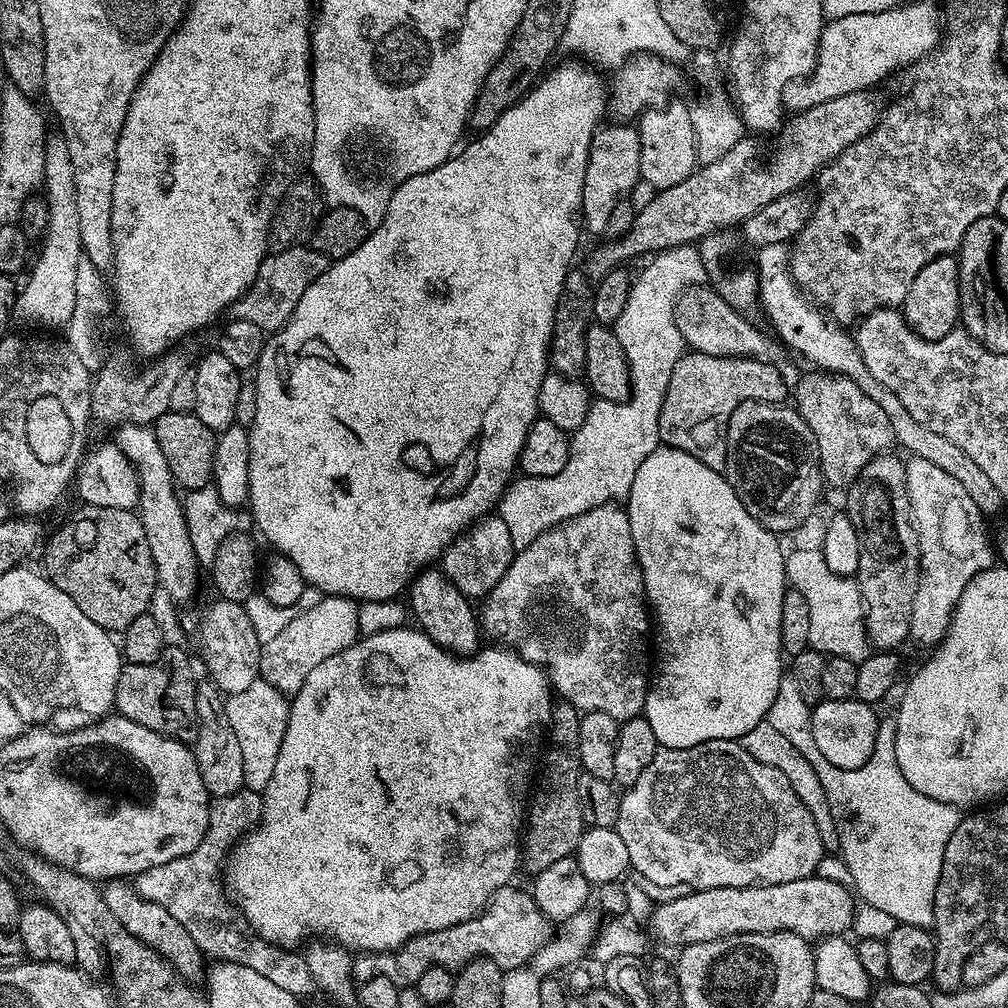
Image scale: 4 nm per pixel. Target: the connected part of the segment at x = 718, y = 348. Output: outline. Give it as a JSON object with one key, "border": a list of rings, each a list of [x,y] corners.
{"border":[[[689,286],[676,299],[676,325],[689,349],[715,356],[747,356],[750,360],[779,365],[781,345],[759,332],[748,319],[708,286]]]}

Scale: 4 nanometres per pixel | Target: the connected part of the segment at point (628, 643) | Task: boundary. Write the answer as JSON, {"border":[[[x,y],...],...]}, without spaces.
{"border":[[[619,503],[603,504],[594,510],[586,510],[586,514],[578,514],[573,520],[557,523],[549,532],[544,532],[530,546],[519,549],[513,555],[512,565],[506,570],[502,582],[494,586],[494,590],[483,601],[484,609],[479,609],[478,620],[483,631],[493,636],[493,641],[507,646],[531,664],[539,664],[548,674],[551,687],[560,692],[567,703],[572,704],[581,713],[601,712],[610,714],[617,722],[623,722],[641,715],[648,697],[650,683],[650,660],[648,664],[648,624],[650,628],[650,609],[644,594],[644,579],[640,563],[636,560],[634,538],[630,534],[630,518],[627,511]]]}

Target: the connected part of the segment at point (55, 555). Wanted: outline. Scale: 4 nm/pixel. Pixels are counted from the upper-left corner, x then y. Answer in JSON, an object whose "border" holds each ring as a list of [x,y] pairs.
{"border":[[[131,508],[81,509],[73,520],[47,537],[42,572],[62,594],[70,594],[90,622],[98,622],[109,634],[120,634],[134,618],[149,611],[148,603],[158,592],[150,542],[139,515]]]}

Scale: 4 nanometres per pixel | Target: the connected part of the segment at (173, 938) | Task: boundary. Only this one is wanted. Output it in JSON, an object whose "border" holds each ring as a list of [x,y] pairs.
{"border":[[[113,878],[107,881],[102,891],[106,906],[110,906],[110,914],[114,914],[114,918],[118,918],[118,922],[122,922],[122,926],[126,926],[130,934],[134,934],[134,938],[141,940],[145,946],[152,948],[162,959],[168,961],[183,980],[196,982],[199,976],[201,979],[205,975],[204,954],[186,930],[186,926],[182,926],[182,922],[178,922],[178,918],[174,918],[174,914],[170,914],[166,906],[158,906],[158,902],[150,902],[142,898],[142,894],[138,894],[135,887],[124,878]]]}

